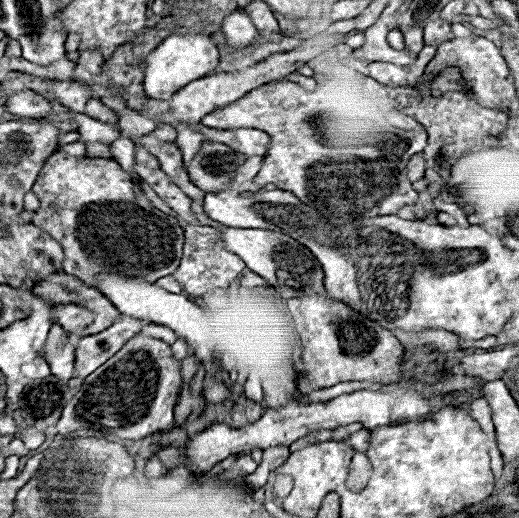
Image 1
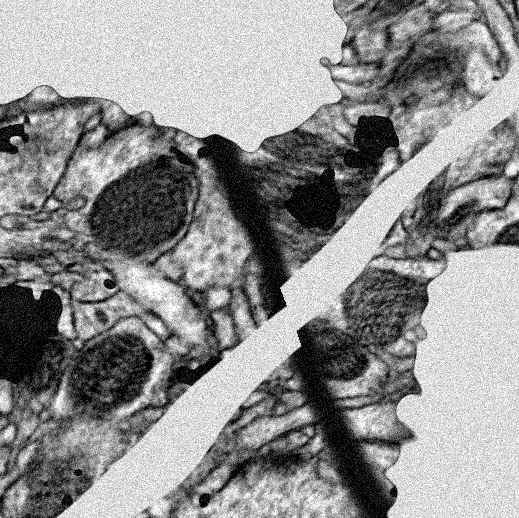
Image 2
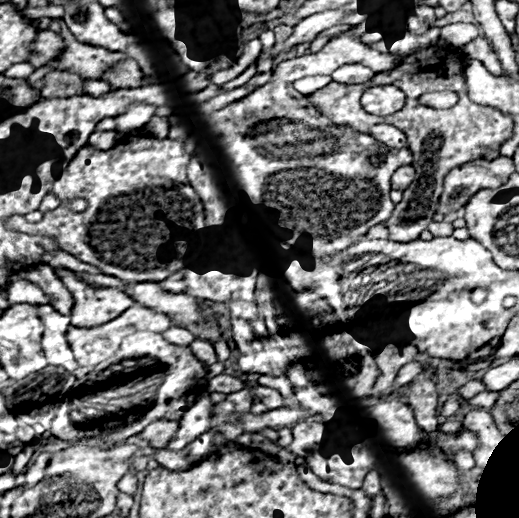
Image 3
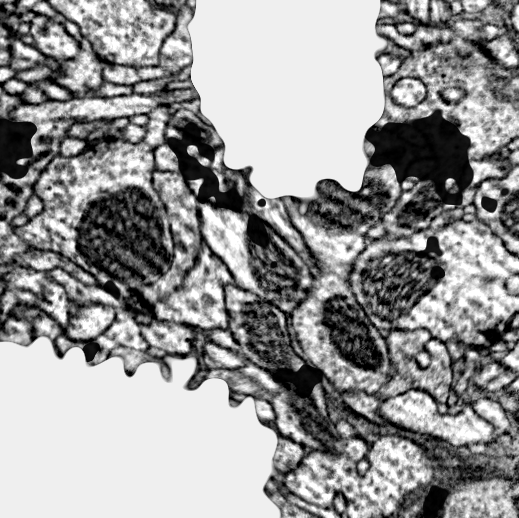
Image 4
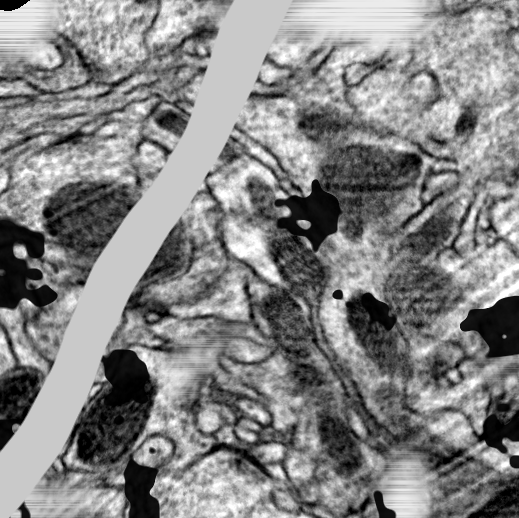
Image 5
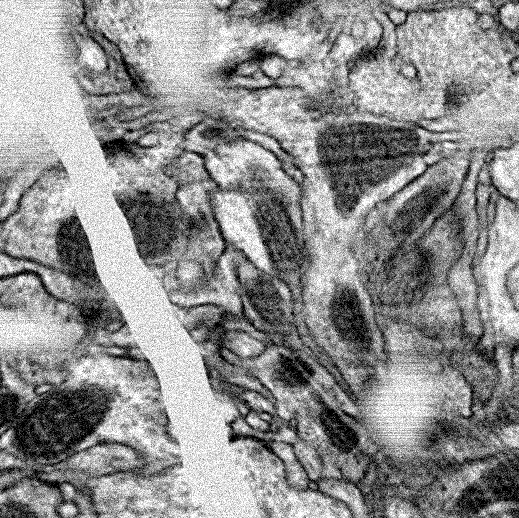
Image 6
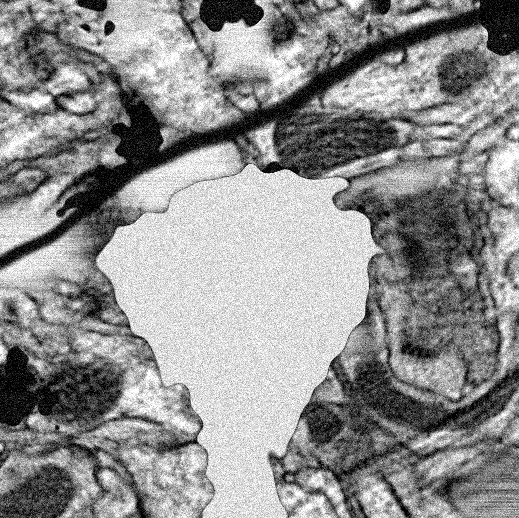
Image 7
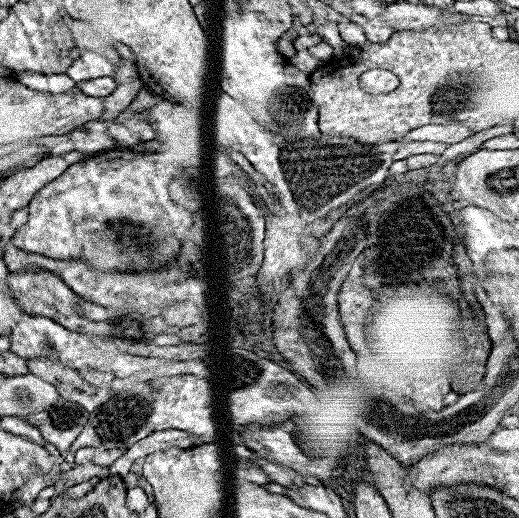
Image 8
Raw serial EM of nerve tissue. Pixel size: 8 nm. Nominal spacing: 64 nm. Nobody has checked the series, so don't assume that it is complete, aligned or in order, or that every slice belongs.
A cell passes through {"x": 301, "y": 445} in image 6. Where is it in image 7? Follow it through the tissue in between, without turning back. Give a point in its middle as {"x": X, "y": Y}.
{"x": 294, "y": 461}

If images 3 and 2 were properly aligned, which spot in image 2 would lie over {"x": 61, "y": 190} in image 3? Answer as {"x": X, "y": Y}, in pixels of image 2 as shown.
{"x": 60, "y": 194}

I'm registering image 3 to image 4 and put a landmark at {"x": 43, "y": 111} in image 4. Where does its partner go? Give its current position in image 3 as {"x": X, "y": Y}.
{"x": 69, "y": 106}

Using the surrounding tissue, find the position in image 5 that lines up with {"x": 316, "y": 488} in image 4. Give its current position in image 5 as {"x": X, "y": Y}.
{"x": 331, "y": 496}

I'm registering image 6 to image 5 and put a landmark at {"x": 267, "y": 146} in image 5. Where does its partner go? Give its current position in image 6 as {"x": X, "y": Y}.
{"x": 269, "y": 131}

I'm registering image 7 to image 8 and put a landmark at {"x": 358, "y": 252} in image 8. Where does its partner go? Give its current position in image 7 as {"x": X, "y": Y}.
{"x": 378, "y": 235}

